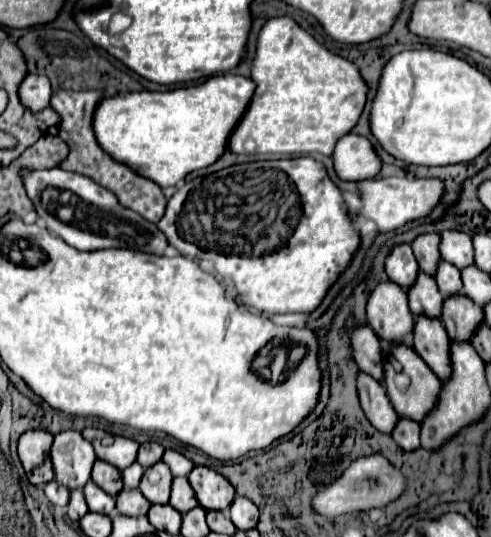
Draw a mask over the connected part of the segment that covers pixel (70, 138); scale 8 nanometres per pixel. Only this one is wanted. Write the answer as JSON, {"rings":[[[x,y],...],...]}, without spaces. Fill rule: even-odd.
{"rings":[[[100,89],[100,91],[56,91],[52,95],[50,105],[62,117],[60,137],[70,145],[70,155],[62,163],[62,169],[80,171],[82,175],[88,175],[88,177],[100,181],[100,185],[112,187],[112,191],[116,191],[120,203],[124,203],[126,207],[132,207],[134,211],[144,215],[144,219],[148,219],[152,223],[158,223],[162,219],[164,211],[166,211],[166,197],[164,197],[162,189],[152,179],[146,179],[146,177],[138,175],[134,169],[130,169],[128,165],[118,163],[96,141],[96,135],[94,135],[94,129],[92,129],[92,117],[94,117],[94,111],[96,111],[98,103],[106,95],[108,95],[108,91],[104,91],[104,89]]]}

